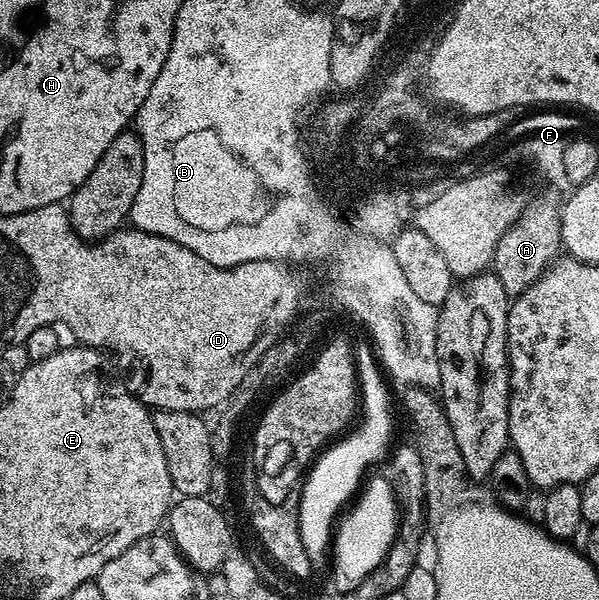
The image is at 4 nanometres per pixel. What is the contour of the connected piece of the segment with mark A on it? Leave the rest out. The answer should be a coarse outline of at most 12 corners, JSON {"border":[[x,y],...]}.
{"border":[[539,200],[501,238],[493,274],[518,298],[561,252],[560,205]]}

